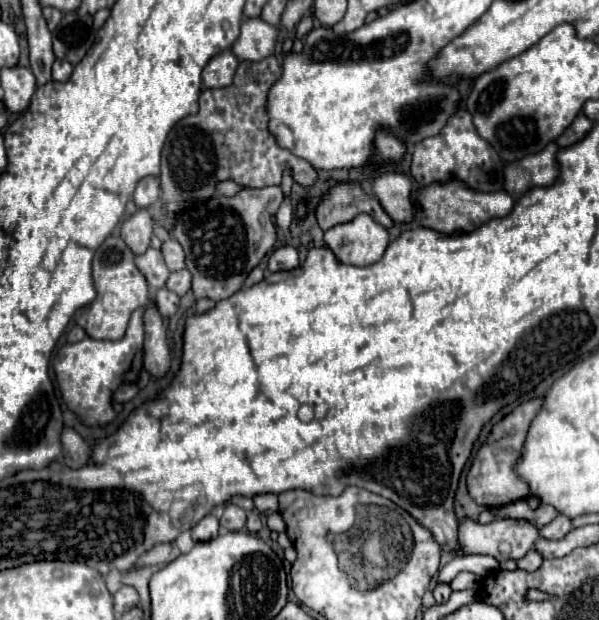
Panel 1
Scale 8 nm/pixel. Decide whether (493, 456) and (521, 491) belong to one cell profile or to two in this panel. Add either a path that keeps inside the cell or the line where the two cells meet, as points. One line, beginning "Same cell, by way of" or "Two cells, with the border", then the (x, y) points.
Same cell, by way of (498, 479)

